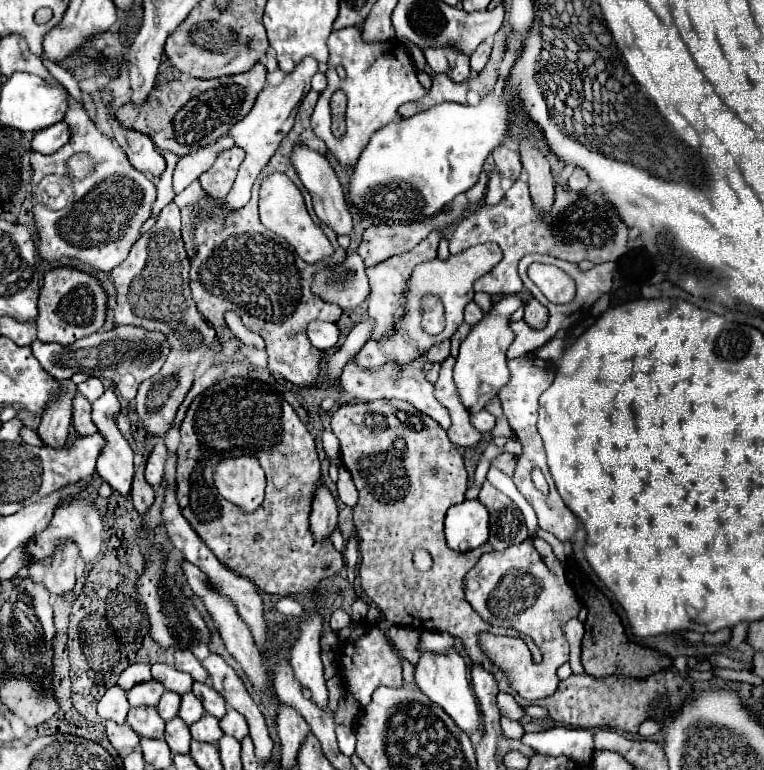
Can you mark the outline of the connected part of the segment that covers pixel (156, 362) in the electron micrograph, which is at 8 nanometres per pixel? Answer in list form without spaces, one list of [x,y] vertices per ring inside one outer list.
[[[118,327],[106,333],[94,333],[66,347],[58,343],[42,343],[42,341],[34,341],[30,347],[32,347],[34,357],[52,377],[60,381],[70,379],[74,373],[106,377],[116,383],[118,393],[128,401],[136,397],[138,385],[146,377],[160,371],[162,363],[166,361],[170,353],[170,347],[166,345],[166,339],[160,337],[160,333],[148,333],[146,329],[138,329],[138,327]]]

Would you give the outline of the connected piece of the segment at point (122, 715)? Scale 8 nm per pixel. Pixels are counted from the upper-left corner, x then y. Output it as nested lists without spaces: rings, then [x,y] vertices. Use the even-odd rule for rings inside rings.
[[[118,685],[110,687],[98,703],[98,715],[104,721],[114,721],[118,725],[122,725],[126,721],[128,709],[130,709],[130,705],[128,705],[128,699],[126,699],[126,691]]]

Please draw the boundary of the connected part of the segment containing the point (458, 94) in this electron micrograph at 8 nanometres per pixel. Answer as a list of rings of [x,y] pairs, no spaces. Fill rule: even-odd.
[[[434,75],[432,77],[432,89],[426,97],[414,101],[414,103],[404,103],[400,107],[400,115],[402,117],[410,117],[418,111],[426,111],[438,103],[444,103],[444,101],[454,101],[454,103],[466,103],[466,91],[468,91],[468,85],[462,83],[454,83],[450,81],[450,77],[446,75]]]

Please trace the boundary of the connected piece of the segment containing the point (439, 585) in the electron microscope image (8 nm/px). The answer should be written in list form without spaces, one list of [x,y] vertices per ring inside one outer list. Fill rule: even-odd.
[[[398,399],[340,405],[332,419],[332,431],[340,439],[340,445],[342,445],[342,463],[350,471],[354,485],[360,493],[358,505],[354,507],[354,525],[356,525],[356,533],[360,541],[362,563],[359,567],[359,577],[364,593],[374,601],[376,607],[380,607],[386,621],[392,625],[412,627],[416,631],[424,631],[424,629],[444,631],[444,633],[450,633],[452,637],[462,639],[464,649],[468,657],[472,659],[472,663],[482,665],[486,671],[494,675],[499,691],[512,695],[520,706],[527,706],[528,703],[522,697],[514,695],[502,670],[484,657],[484,653],[478,647],[478,633],[490,631],[494,635],[520,637],[530,647],[535,663],[542,660],[540,649],[525,634],[511,628],[494,627],[482,621],[480,615],[470,607],[470,603],[464,597],[464,577],[472,569],[472,565],[478,561],[478,557],[490,551],[490,545],[486,543],[484,547],[476,551],[458,553],[458,551],[452,551],[444,541],[444,515],[448,507],[464,501],[464,491],[468,487],[468,473],[466,473],[464,459],[458,447],[448,439],[446,431],[432,417],[418,413],[414,405],[406,401],[398,401]],[[418,547],[428,549],[432,553],[434,565],[428,573],[418,571],[412,563],[412,551]]]

